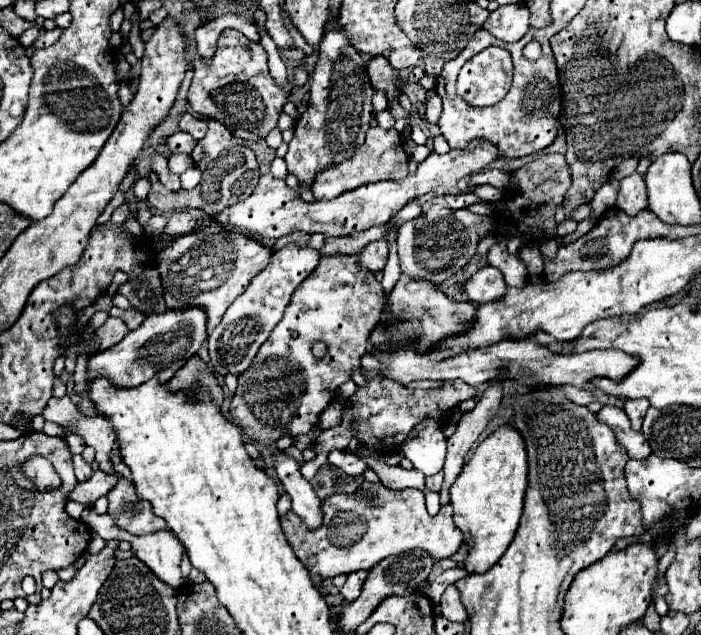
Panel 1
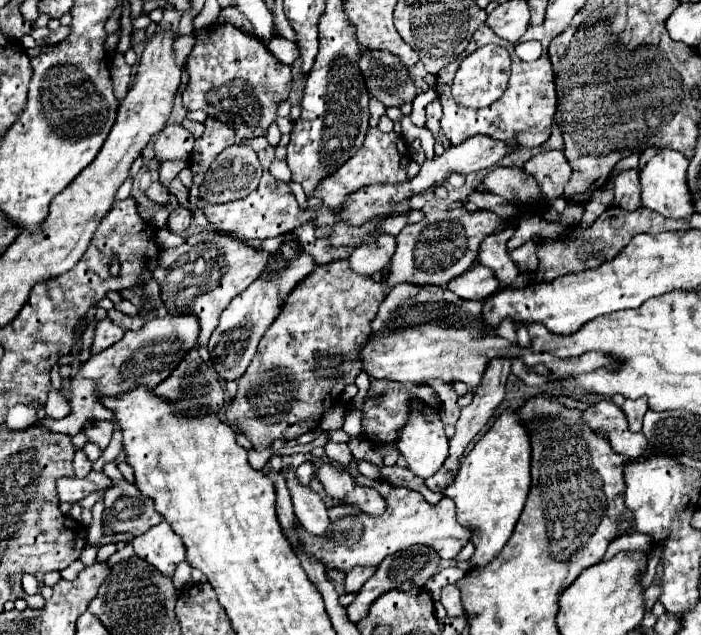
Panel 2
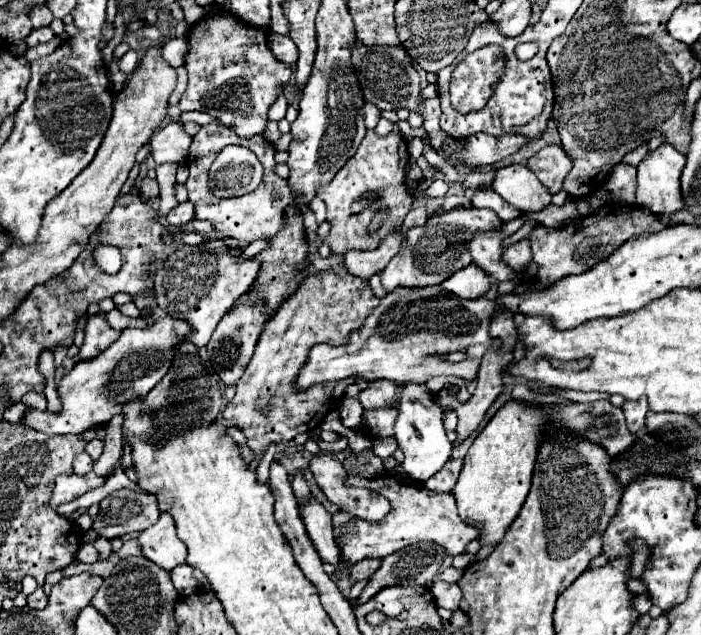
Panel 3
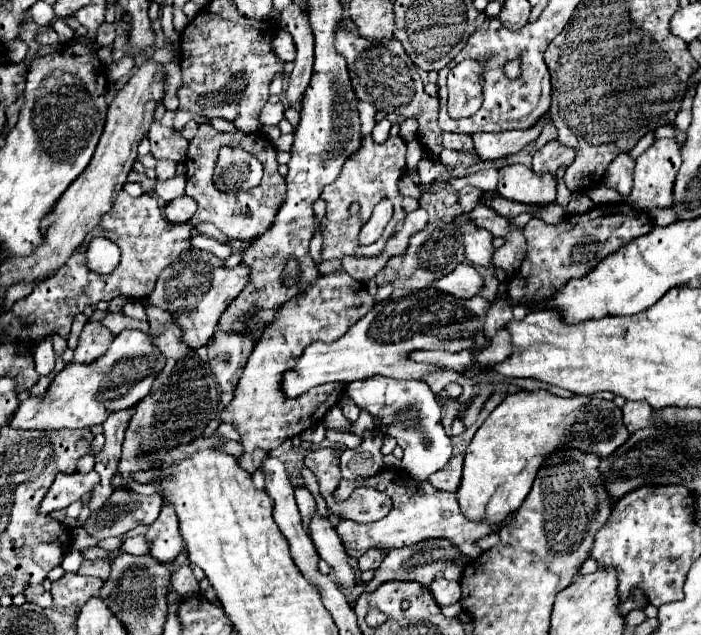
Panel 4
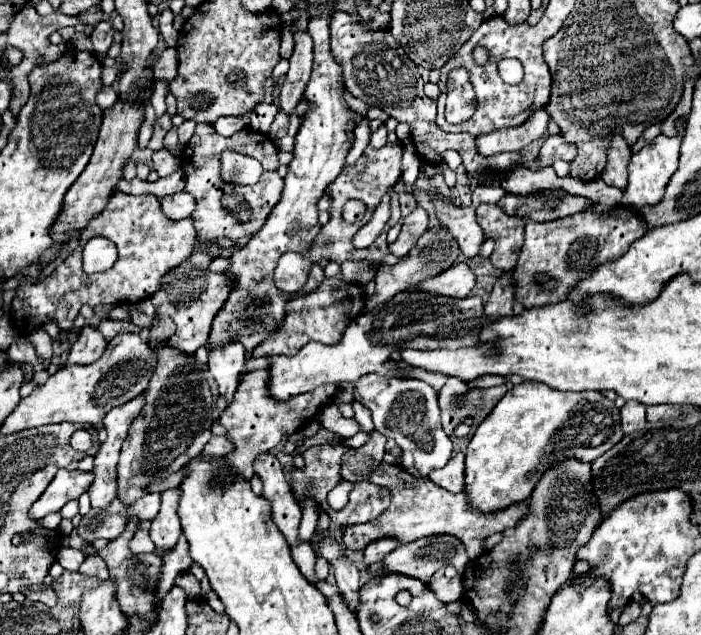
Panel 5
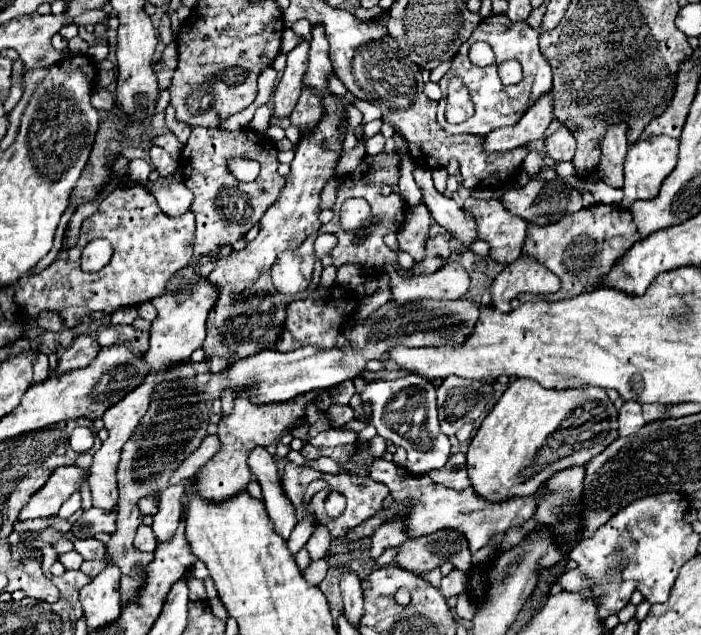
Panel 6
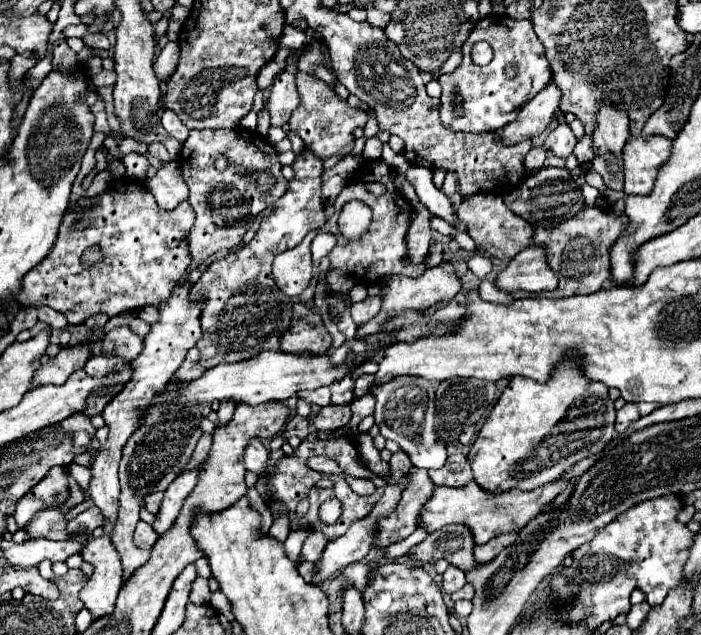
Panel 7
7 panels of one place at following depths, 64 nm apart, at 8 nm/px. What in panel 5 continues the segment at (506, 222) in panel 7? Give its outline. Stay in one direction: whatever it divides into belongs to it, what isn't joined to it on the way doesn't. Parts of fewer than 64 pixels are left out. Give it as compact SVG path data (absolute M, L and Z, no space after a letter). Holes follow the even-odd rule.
M480 204L476 208L476 220L486 236L494 238L492 265L504 272L514 270L524 244L524 220L504 214L498 204Z

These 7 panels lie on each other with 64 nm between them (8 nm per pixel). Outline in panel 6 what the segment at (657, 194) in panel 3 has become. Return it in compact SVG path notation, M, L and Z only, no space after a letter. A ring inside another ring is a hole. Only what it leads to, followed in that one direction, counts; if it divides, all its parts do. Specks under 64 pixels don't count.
M654 136L650 140L636 142L634 146L630 146L626 162L624 162L626 182L624 182L624 188L622 188L624 190L622 206L628 208L636 200L652 200L660 192L660 184L676 168L676 162L678 162L678 144L680 142L676 138Z

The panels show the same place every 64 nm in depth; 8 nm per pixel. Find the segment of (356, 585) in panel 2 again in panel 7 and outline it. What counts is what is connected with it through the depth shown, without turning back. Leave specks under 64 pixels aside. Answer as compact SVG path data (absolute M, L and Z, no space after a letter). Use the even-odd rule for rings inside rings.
M410 470L408 474L408 488L402 492L402 500L396 506L396 512L382 518L376 528L374 546L384 550L394 542L404 540L410 536L418 526L418 516L422 506L428 502L434 484L428 478L426 470Z

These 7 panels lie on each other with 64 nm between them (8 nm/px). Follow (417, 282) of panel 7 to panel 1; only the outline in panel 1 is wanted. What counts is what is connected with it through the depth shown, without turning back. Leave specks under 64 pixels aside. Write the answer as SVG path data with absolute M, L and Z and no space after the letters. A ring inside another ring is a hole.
M486 266L478 270L474 278L470 278L470 282L466 282L464 292L474 304L486 304L486 302L500 300L502 296L506 296L504 274L494 266Z

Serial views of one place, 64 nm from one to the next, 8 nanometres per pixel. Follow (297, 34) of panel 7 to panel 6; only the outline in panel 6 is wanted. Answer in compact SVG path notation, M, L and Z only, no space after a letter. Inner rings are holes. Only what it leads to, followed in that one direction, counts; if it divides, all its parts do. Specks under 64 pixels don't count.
M286 28L284 34L282 34L282 52L288 54L296 44L298 44L298 36L294 34L292 28Z

